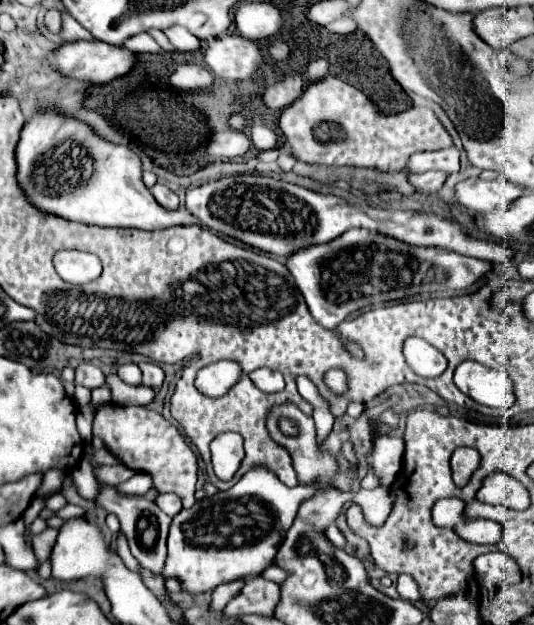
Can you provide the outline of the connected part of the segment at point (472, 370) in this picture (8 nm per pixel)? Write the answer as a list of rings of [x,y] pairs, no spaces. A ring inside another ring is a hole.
[[[462,361],[454,371],[454,383],[474,401],[491,408],[510,408],[515,399],[498,399],[498,377],[492,369],[486,369],[474,361]]]

